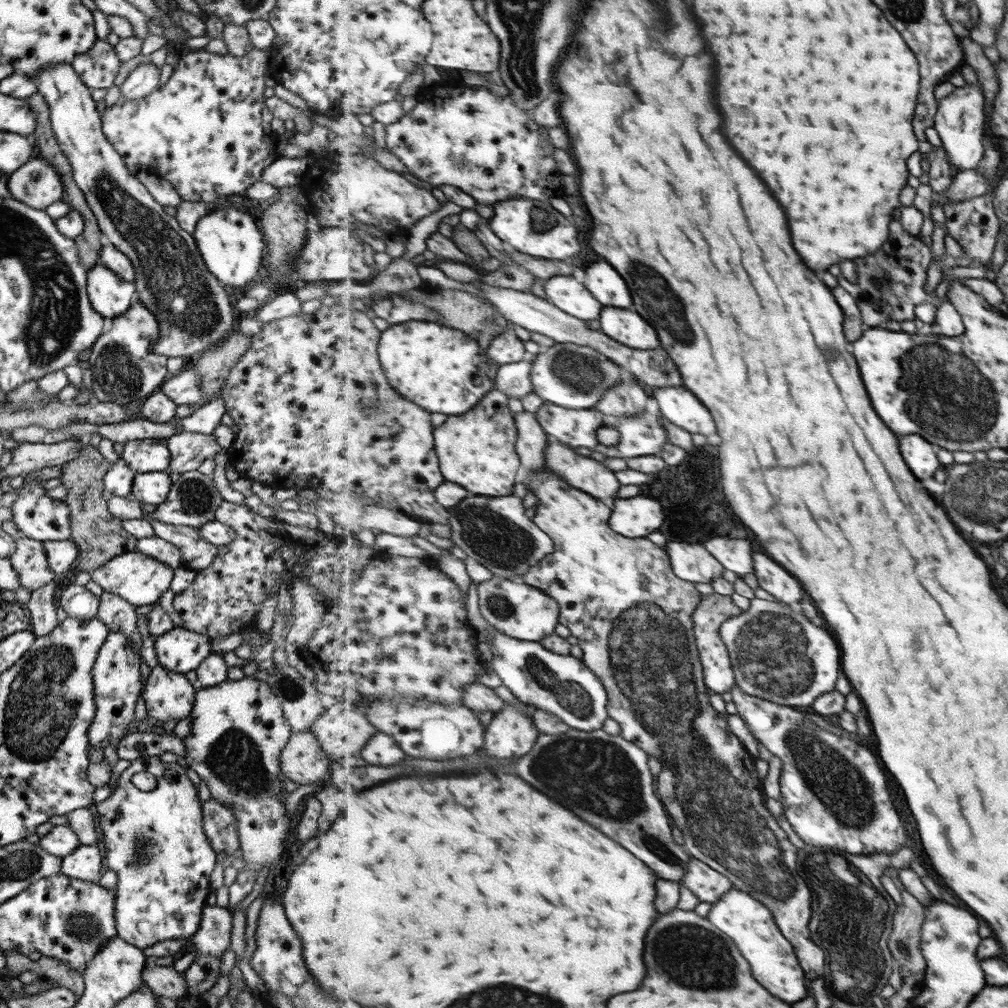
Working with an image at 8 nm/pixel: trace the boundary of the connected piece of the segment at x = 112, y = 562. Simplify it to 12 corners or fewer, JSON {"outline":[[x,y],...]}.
{"outline":[[134,550],[92,570],[91,582],[136,608],[170,588],[170,566]]}

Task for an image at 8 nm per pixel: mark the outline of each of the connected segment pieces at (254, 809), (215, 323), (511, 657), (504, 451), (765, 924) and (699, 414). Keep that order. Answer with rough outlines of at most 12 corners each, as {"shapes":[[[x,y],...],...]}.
{"shapes":[[[254,676],[196,687],[179,760],[226,804],[245,865],[232,907],[285,848],[291,733]],[[70,64],[30,78],[151,352],[196,359],[242,317],[191,234],[107,142]],[[489,624],[492,668],[527,706],[577,730],[609,718],[583,662]],[[509,396],[435,430],[444,478],[513,494],[521,458]],[[732,888],[707,918],[785,1002],[811,994],[770,907]],[[685,386],[658,387],[663,418],[687,432],[717,432],[709,408]]]}

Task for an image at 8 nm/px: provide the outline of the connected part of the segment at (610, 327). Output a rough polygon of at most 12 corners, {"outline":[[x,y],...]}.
{"outline":[[604,307],[605,334],[639,350],[661,346],[639,312]]}

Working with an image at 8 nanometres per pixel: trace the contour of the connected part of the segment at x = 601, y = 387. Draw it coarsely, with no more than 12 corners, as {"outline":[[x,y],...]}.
{"outline":[[590,346],[541,349],[531,378],[547,403],[591,409],[624,382]]}

